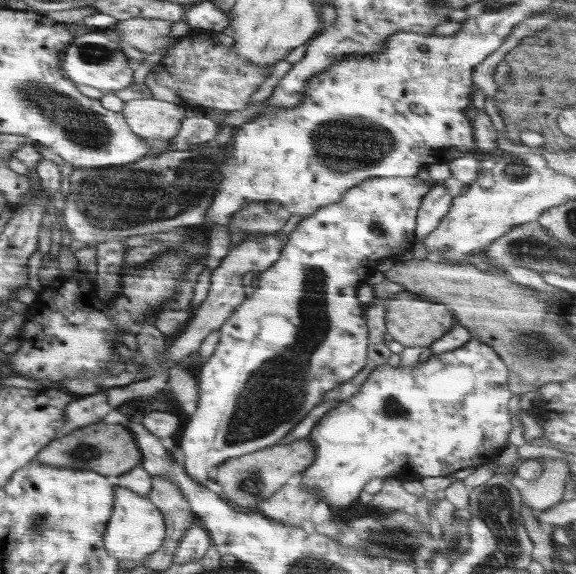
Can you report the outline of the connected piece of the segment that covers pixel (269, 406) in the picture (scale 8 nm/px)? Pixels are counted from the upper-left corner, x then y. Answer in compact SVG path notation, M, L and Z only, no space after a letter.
M417 176L412 177L372 177L362 181L349 189L342 200L332 205L319 208L312 216L303 219L288 235L288 241L280 252L280 257L268 269L264 270L258 280L257 291L252 296L247 297L240 304L234 313L220 326L220 341L217 344L214 354L204 363L200 375L198 375L198 407L194 415L186 420L185 431L181 433L178 447L184 453L184 469L192 480L198 484L207 486L208 479L211 479L212 471L222 462L233 457L240 457L270 446L274 446L276 441L286 437L296 425L306 417L306 414L315 405L320 403L320 399L336 387L336 385L350 381L358 375L358 371L366 365L368 347L368 328L365 317L362 316L362 304L356 298L356 289L364 285L366 277L376 273L376 265L384 257L406 258L413 251L413 246L418 240L415 234L417 212L419 211L422 197L430 189L428 181L424 181Z

